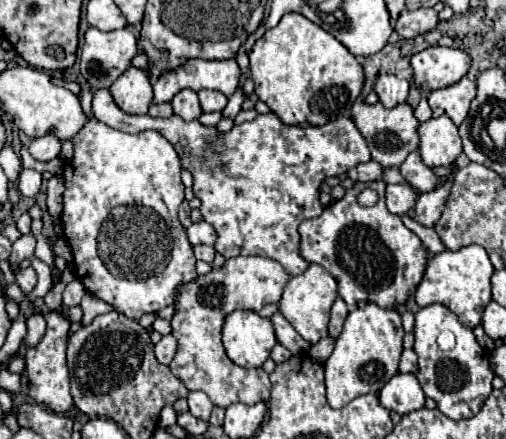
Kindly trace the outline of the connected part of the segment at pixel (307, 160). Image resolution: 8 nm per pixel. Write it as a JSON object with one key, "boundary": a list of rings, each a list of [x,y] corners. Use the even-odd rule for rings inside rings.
{"boundary":[[[98,89],[94,93],[92,111],[98,121],[112,129],[124,133],[154,129],[164,135],[174,149],[184,147],[176,153],[182,167],[194,177],[192,191],[202,201],[200,213],[204,221],[218,233],[214,243],[216,251],[224,255],[224,259],[238,255],[270,257],[282,263],[290,277],[302,275],[310,265],[300,255],[298,227],[304,219],[318,217],[324,211],[320,203],[320,185],[324,179],[342,175],[352,167],[370,161],[368,145],[350,117],[304,129],[296,125],[288,127],[274,113],[266,113],[258,115],[256,121],[246,121],[234,125],[228,133],[220,133],[216,127],[206,127],[198,119],[186,123],[176,115],[168,119],[128,115],[114,103],[108,89]],[[214,141],[222,141],[222,151],[208,149]]]}

